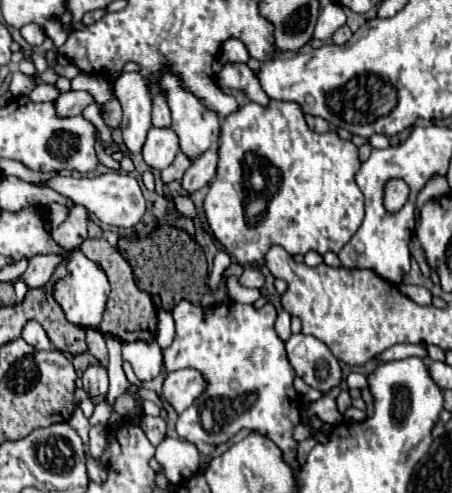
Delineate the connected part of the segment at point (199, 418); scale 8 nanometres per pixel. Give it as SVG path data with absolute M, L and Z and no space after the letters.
M221 301L211 307L197 307L191 303L179 303L173 309L175 319L175 339L173 343L163 351L165 357L165 371L181 369L181 365L189 365L197 369L207 387L205 391L193 401L191 407L187 407L179 419L177 419L177 433L181 439L193 443L201 453L211 453L219 443L225 443L229 437L239 433L241 429L253 429L261 435L267 435L273 439L279 449L283 451L283 457L299 469L299 463L295 459L297 441L291 437L295 423L299 423L299 395L293 387L295 371L291 371L291 365L287 363L287 355L283 351L283 341L273 329L277 311L273 305L263 305L261 309L255 309L253 305L243 305L237 301Z

